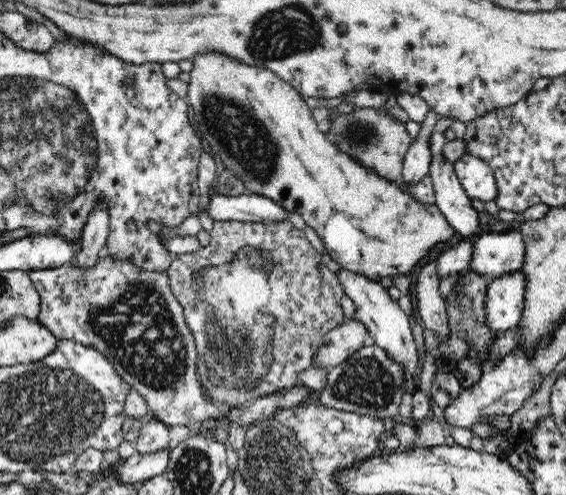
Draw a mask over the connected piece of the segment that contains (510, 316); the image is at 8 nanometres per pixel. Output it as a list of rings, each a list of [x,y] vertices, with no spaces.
[[[524,270],[506,272],[491,280],[487,301],[487,320],[496,336],[508,328],[518,327],[525,310],[527,277]]]

